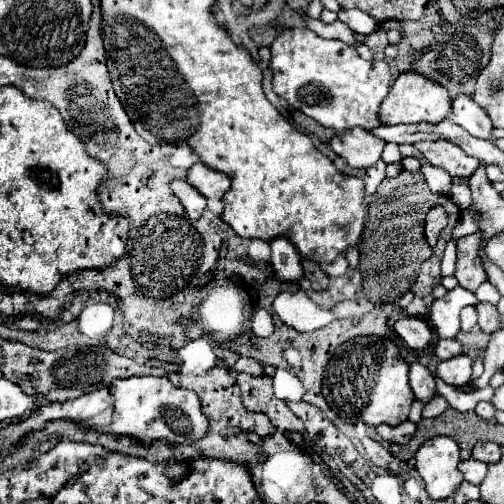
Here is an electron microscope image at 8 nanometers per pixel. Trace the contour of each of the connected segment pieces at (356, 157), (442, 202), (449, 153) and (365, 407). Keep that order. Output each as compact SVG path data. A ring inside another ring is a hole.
M355 126L337 132L331 138L331 148L337 156L345 158L349 166L363 168L363 166L373 166L381 158L385 142L375 138L371 132Z
M403 170L397 178L385 178L369 200L367 224L359 244L359 272L363 276L363 294L375 304L393 304L415 284L421 264L433 254L443 256L451 230L461 218L461 208L447 196L433 194L421 172ZM433 206L443 206L449 214L449 226L441 232L435 248L425 242L425 216Z
M447 140L417 142L415 146L425 154L427 162L431 166L439 166L457 178L469 178L481 164L477 158L467 156L459 146L455 146L453 142L447 142Z
M359 336L353 338L345 344L341 344L323 374L323 398L327 400L329 408L347 424L355 424L355 422L365 422L369 426L379 426L379 424L389 424L389 426L399 426L401 422L407 420L411 404L415 400L415 396L411 394L409 388L409 364L399 358L399 350L397 346L381 336Z

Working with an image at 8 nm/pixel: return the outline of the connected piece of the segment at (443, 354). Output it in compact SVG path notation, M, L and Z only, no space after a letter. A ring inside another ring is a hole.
M439 340L433 354L435 354L439 360L443 360L443 358L451 358L451 356L461 354L461 352L463 352L463 346L461 346L457 340Z

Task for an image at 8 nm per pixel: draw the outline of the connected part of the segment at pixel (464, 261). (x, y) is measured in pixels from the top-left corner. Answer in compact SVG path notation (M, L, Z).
M479 232L459 240L455 278L463 288L471 292L475 292L487 280L483 262L479 262Z

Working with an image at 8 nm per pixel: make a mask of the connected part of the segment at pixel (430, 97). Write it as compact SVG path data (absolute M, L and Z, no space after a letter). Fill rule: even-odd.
M403 72L397 76L387 98L383 100L379 110L379 120L383 124L413 124L413 122L439 124L441 120L447 118L449 110L451 110L451 98L447 88L443 88L433 80L427 80L417 72Z

